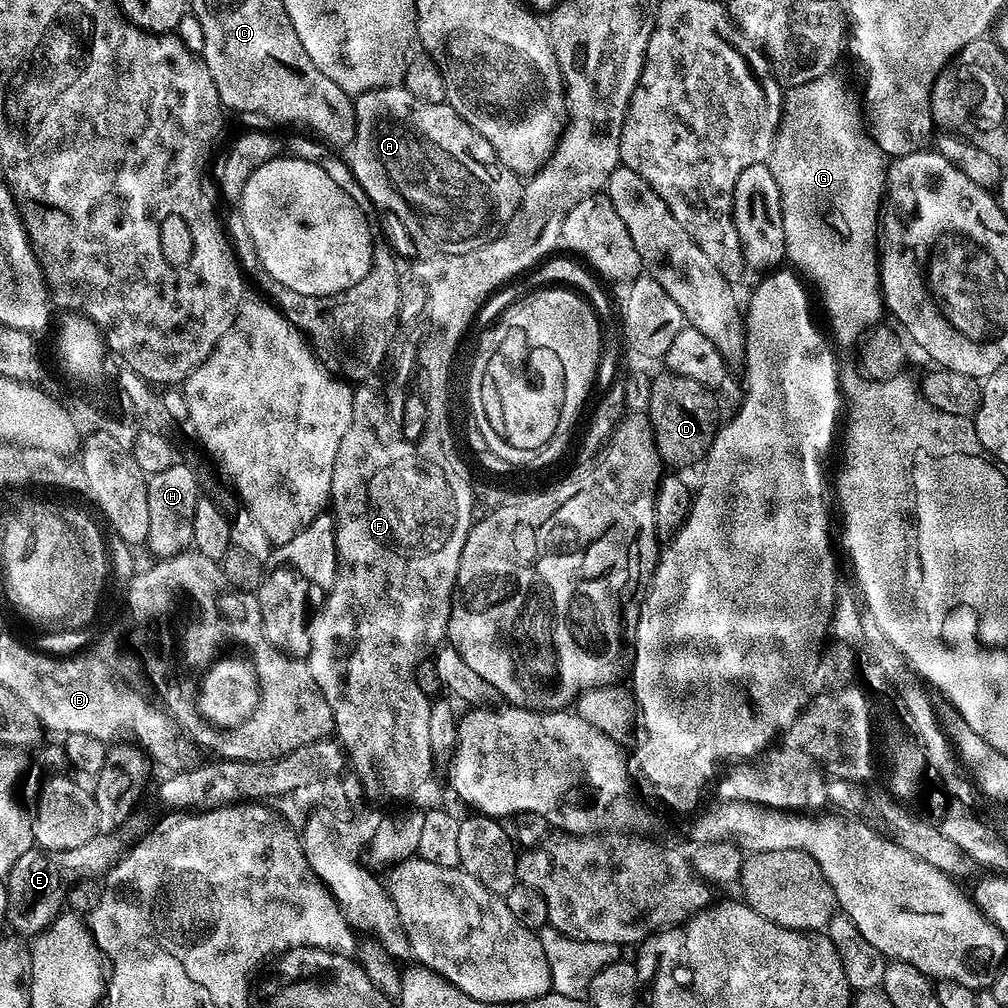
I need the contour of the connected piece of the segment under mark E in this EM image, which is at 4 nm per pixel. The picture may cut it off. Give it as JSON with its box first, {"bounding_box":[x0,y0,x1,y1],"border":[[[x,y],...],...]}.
{"bounding_box":[6,834,122,938],"border":[[[97,834],[94,838],[90,838],[90,842],[85,842],[82,846],[74,846],[74,850],[45,852],[39,847],[33,846],[29,852],[22,854],[22,858],[18,858],[18,862],[14,862],[14,866],[9,870],[6,877],[9,925],[13,929],[16,927],[20,931],[17,933],[23,934],[28,938],[35,937],[37,932],[43,932],[45,928],[50,927],[65,907],[70,885],[79,880],[103,877],[108,869],[120,859],[122,855],[120,839],[119,835],[101,836]]]}

